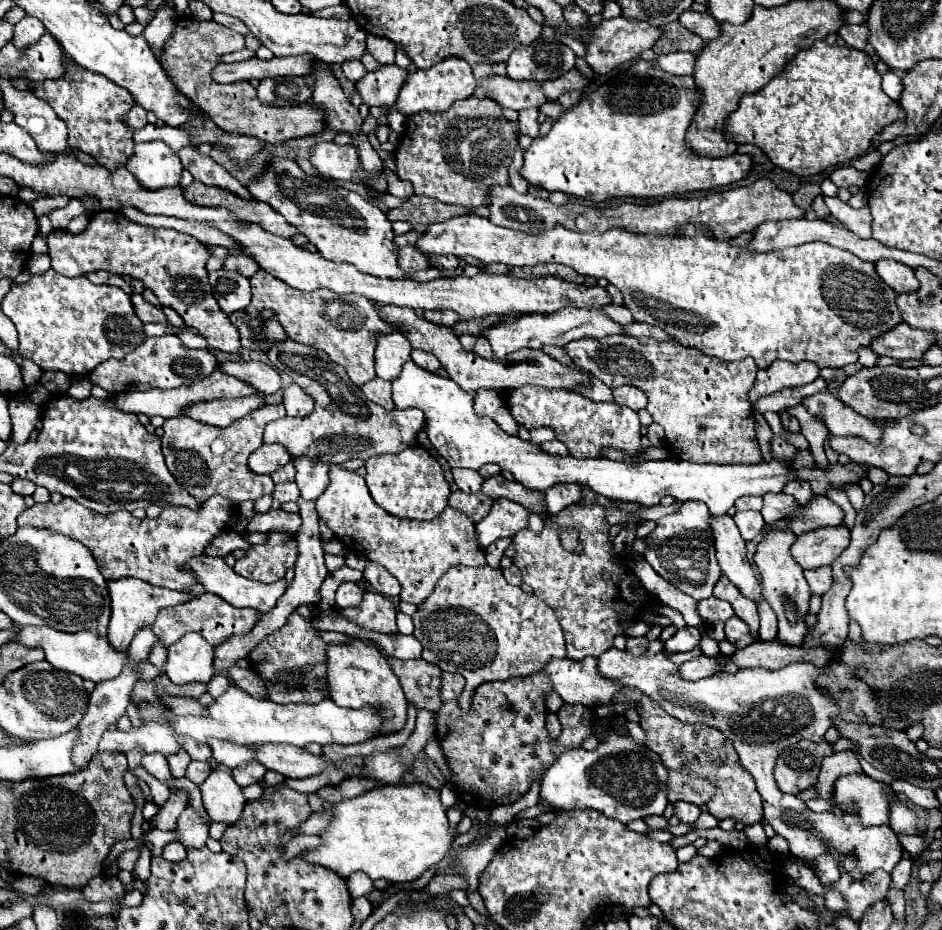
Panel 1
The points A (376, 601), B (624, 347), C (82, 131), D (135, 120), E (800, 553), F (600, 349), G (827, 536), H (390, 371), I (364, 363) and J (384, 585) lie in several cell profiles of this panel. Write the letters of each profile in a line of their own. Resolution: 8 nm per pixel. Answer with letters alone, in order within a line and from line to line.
A
B F
C
D
E G
H
I
J

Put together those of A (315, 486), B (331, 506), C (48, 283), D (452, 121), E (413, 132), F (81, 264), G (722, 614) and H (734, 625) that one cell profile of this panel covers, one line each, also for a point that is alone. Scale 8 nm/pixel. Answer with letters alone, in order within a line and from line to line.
A
B
C
D E
F
G
H

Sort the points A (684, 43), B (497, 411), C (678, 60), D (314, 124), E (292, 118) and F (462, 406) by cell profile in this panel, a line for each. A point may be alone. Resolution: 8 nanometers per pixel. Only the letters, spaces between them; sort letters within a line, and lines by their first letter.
A
B
C
D E
F

